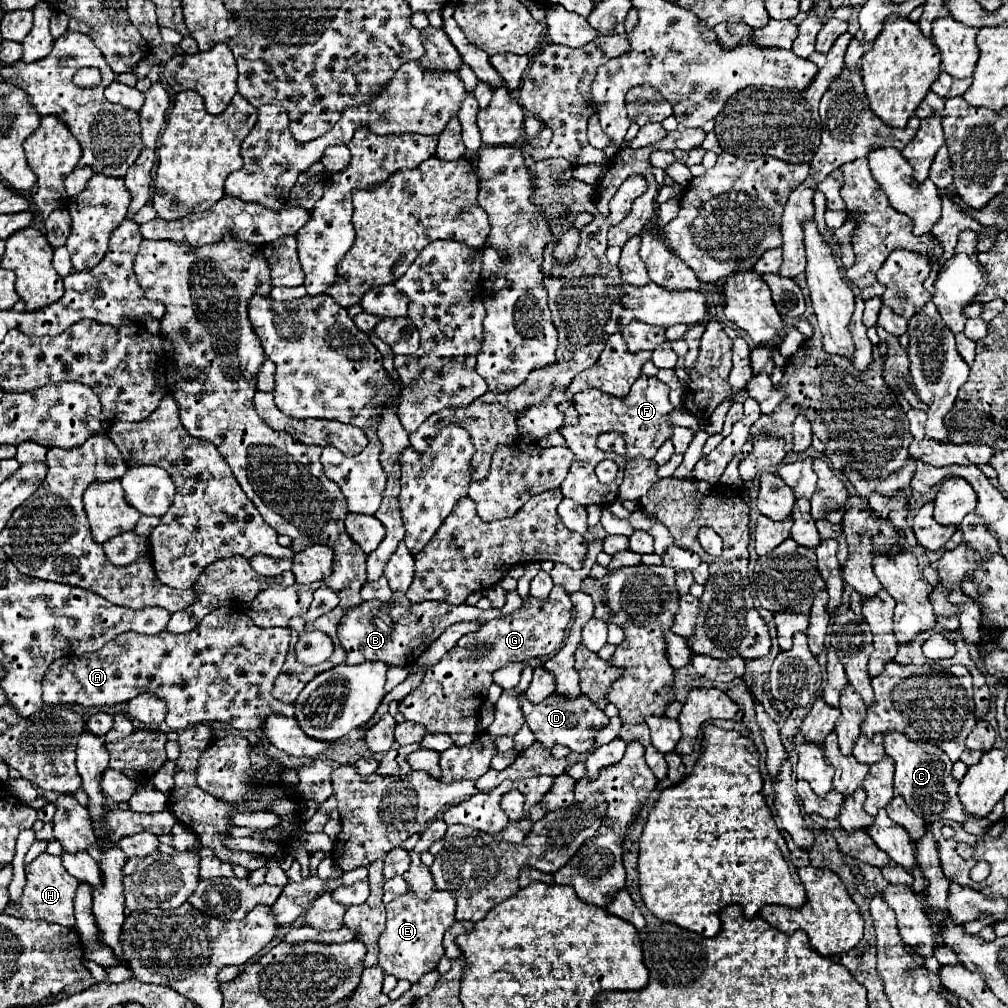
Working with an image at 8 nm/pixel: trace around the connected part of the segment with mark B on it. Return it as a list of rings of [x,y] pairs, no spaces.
[[[508,591],[506,603],[502,609],[478,609],[476,605],[448,605],[440,601],[422,601],[410,603],[402,593],[394,593],[392,603],[380,601],[362,601],[358,607],[348,609],[344,619],[338,625],[338,639],[344,651],[348,653],[346,663],[362,661],[384,661],[396,667],[410,667],[428,647],[434,643],[446,627],[462,621],[492,621],[494,617],[504,617],[522,607],[522,599],[516,591]]]

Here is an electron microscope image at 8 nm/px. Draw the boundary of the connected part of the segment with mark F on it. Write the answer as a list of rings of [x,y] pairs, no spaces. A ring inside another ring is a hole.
[[[640,375],[630,393],[624,399],[612,397],[608,393],[602,393],[598,389],[588,389],[576,395],[574,399],[576,403],[576,411],[580,413],[580,421],[578,425],[570,425],[564,427],[560,433],[566,439],[566,447],[572,449],[574,453],[574,463],[564,479],[564,483],[560,485],[560,491],[564,497],[574,499],[580,505],[610,505],[618,499],[618,487],[622,483],[624,477],[624,467],[628,463],[628,459],[634,457],[646,457],[652,459],[658,451],[658,447],[672,437],[672,423],[668,421],[668,413],[674,409],[670,399],[668,399],[668,385],[662,383],[658,377],[648,377],[648,375]],[[616,431],[622,435],[624,443],[626,443],[626,455],[620,457],[614,451],[602,451],[596,447],[596,441],[602,433],[610,433]],[[602,459],[612,459],[618,463],[618,475],[612,483],[600,483],[598,477],[594,475],[594,467],[602,461]]]

